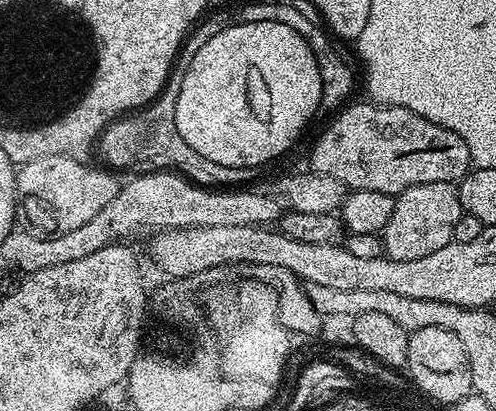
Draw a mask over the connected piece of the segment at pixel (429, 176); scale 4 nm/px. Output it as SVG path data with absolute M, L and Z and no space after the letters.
M365 102L366 104L350 104L322 133L314 144L314 153L310 160L313 171L321 176L336 178L347 189L353 190L380 190L380 194L388 194L397 197L399 192L408 190L412 186L420 186L428 182L444 182L454 184L471 171L472 161L470 151L460 138L452 130L448 130L439 124L428 122L422 116L412 114L407 108L391 108Z

